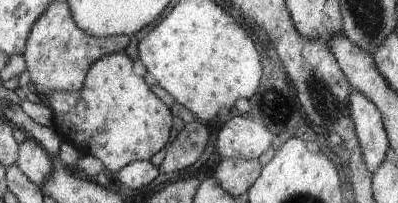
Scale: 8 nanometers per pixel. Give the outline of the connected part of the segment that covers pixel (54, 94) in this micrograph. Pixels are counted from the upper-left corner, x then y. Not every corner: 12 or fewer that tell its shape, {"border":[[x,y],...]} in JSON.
{"border":[[125,52],[81,91],[51,91],[53,128],[111,173],[150,160],[174,115]]}

